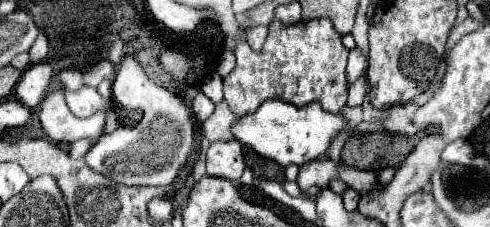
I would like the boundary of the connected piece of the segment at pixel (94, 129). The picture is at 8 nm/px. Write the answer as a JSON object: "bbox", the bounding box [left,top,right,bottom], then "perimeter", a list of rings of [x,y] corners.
{"bbox":[39,91,107,143],"perimeter":[[[63,91],[49,93],[39,111],[41,125],[53,143],[73,143],[77,139],[95,139],[101,135],[101,127],[105,123],[107,111],[99,111],[87,119],[75,117],[63,99]]]}

